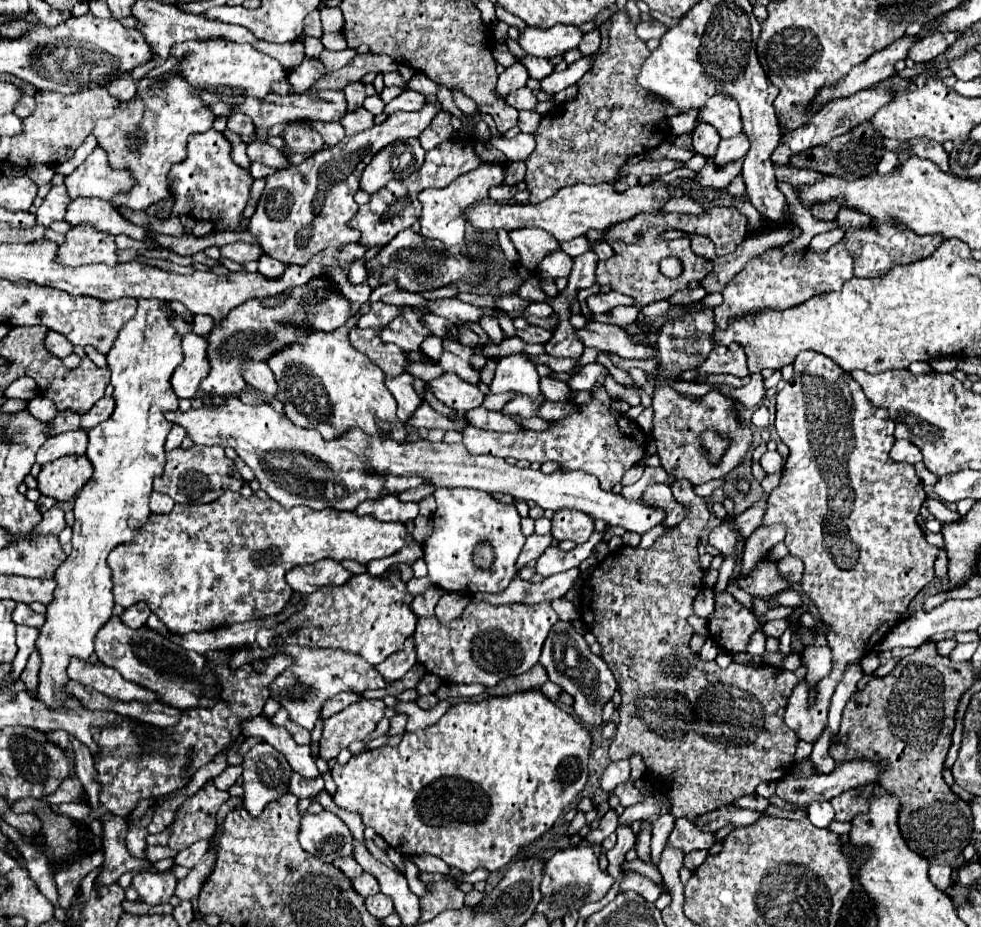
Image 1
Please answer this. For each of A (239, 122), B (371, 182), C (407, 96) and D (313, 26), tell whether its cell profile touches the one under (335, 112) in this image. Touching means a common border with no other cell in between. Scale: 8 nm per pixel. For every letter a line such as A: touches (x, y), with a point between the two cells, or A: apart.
A: touches (250, 118)
B: apart
C: apart
D: apart

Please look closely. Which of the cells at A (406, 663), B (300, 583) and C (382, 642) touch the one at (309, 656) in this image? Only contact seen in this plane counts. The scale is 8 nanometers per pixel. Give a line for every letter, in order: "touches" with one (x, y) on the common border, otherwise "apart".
A: touches (381, 675)
B: apart
C: touches (330, 648)

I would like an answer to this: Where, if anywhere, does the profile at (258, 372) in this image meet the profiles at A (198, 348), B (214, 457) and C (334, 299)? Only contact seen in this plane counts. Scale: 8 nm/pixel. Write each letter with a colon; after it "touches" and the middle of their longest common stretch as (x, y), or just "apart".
A: apart
B: apart
C: touches (243, 369)

